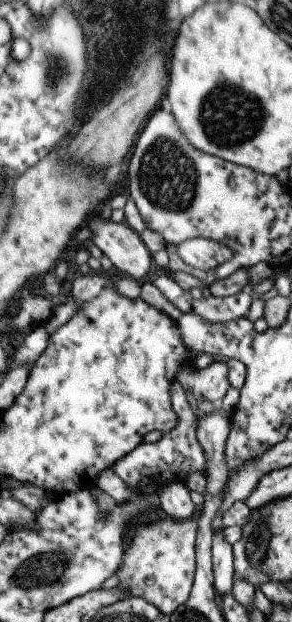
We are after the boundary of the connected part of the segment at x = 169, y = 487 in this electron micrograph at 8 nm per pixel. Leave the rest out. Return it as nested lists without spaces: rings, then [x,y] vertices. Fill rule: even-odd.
[[[180,480],[165,484],[165,487],[158,491],[156,507],[170,518],[186,520],[194,514],[194,505],[188,494],[189,490]]]

